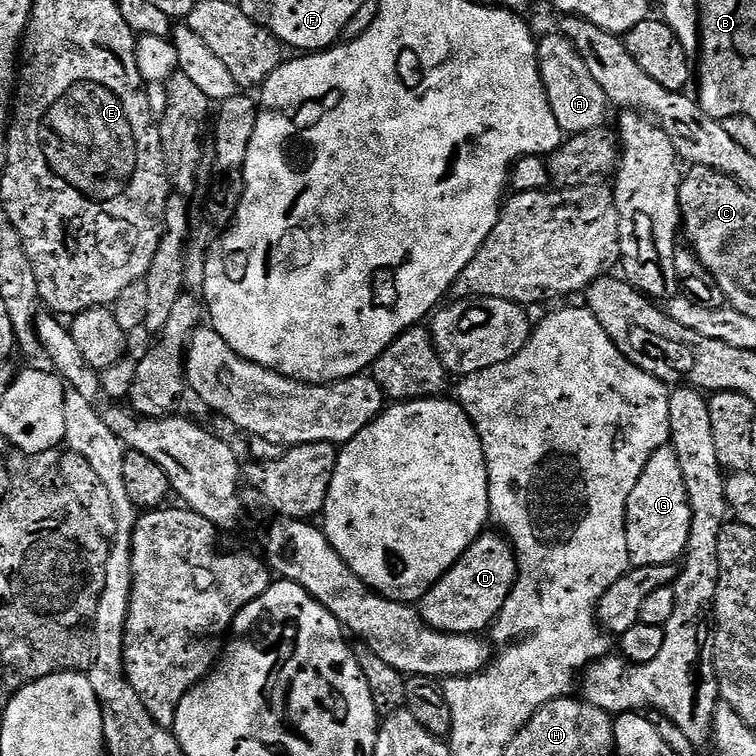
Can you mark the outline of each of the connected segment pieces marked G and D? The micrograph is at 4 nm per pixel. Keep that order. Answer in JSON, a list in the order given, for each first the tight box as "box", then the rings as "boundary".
[{"box":[626,446,690,568],"boundary":[[[670,446],[655,451],[642,470],[642,478],[634,485],[630,498],[626,502],[626,546],[630,550],[630,562],[633,568],[651,564],[676,564],[683,557],[690,536],[690,502],[686,494],[686,482],[682,479],[682,468],[677,455]]]},{"box":[418,530,516,636],"boundary":[[[496,530],[485,531],[464,551],[455,566],[420,599],[418,602],[420,617],[429,628],[446,634],[475,636],[487,633],[496,623],[496,615],[500,613],[502,606],[506,606],[506,598],[510,598],[510,590],[515,581],[516,554],[512,551],[507,536]]]}]

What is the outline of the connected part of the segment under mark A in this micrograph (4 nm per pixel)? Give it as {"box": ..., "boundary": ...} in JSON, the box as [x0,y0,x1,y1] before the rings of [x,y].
{"box":[536,30,610,134],"boundary":[[[552,30],[549,36],[539,37],[536,57],[544,93],[550,102],[550,110],[554,110],[554,118],[558,118],[560,129],[566,134],[575,134],[601,127],[605,123],[604,115],[610,112],[608,99],[602,94],[602,86],[594,82],[586,62],[582,62],[572,43],[559,31]]]}

